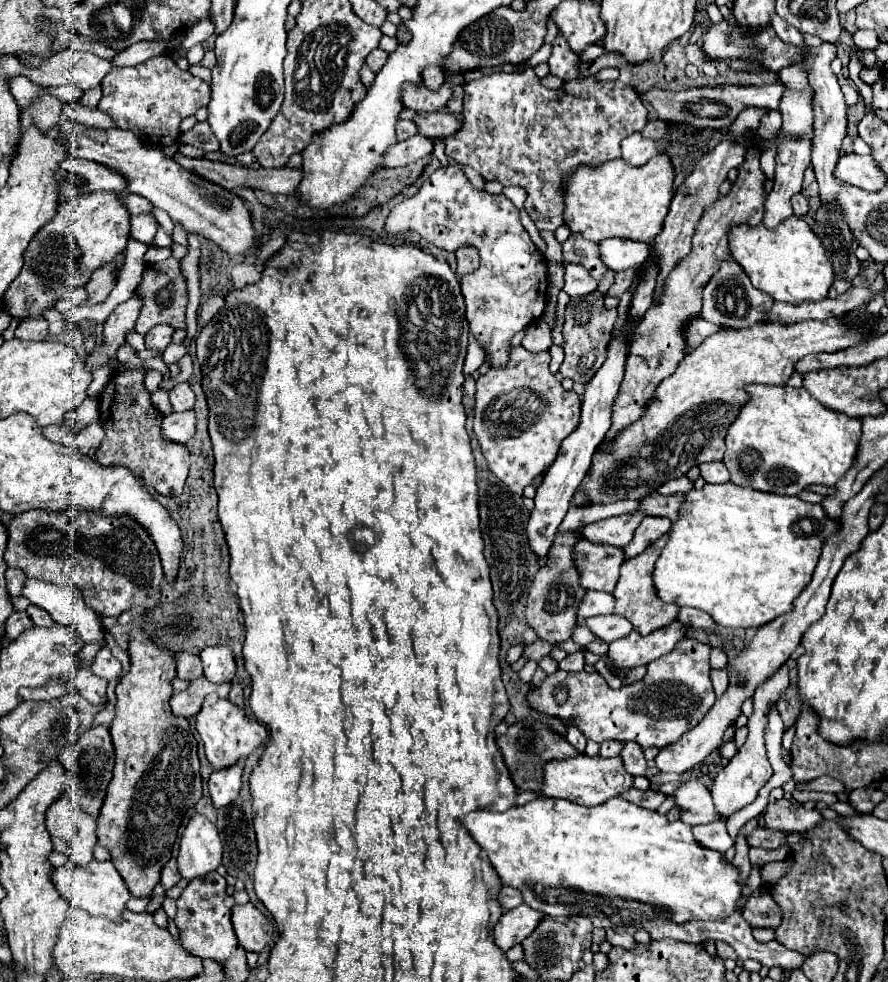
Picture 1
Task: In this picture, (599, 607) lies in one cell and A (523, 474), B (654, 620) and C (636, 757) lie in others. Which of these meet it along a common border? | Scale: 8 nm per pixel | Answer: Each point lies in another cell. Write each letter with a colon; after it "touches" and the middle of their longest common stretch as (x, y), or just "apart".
A: apart
B: touches (614, 602)
C: apart

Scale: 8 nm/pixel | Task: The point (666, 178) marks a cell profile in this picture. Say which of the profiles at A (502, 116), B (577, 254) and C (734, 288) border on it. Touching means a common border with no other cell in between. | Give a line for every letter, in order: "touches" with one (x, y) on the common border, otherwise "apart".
A: touches (572, 172)
B: touches (584, 237)
C: apart

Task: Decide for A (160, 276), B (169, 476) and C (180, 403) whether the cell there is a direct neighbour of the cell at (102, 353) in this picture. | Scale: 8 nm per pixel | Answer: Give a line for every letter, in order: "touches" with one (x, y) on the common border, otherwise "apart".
A: touches (139, 309)
B: touches (119, 347)
C: apart

